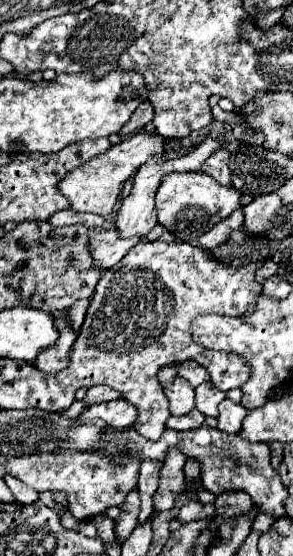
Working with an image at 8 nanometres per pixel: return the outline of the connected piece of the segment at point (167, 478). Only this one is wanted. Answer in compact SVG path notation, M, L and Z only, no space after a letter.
M169 448L161 466L161 478L159 478L159 488L153 496L153 510L161 512L161 510L171 510L175 506L175 498L179 494L183 494L183 486L185 486L185 474L183 474L183 466L185 466L187 456L181 454L179 448Z

